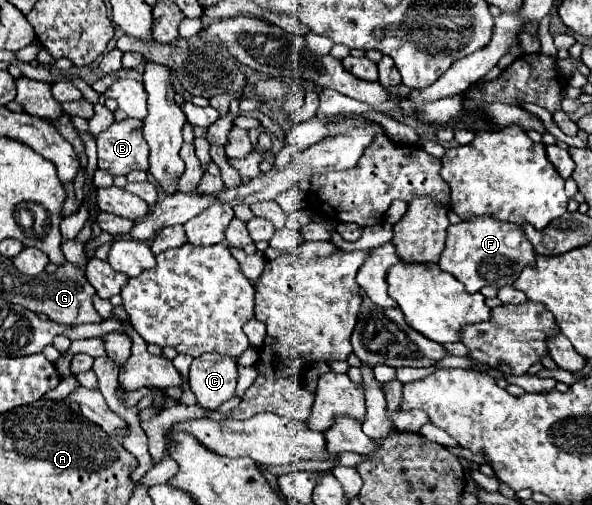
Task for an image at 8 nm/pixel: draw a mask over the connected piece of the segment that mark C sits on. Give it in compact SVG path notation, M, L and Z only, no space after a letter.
M202 354L190 366L190 390L202 408L218 408L236 394L236 360L220 354Z

